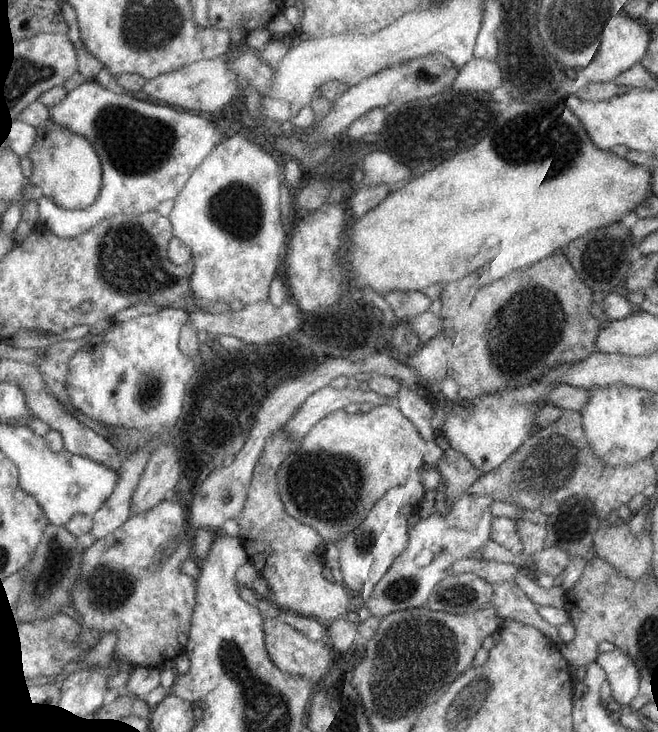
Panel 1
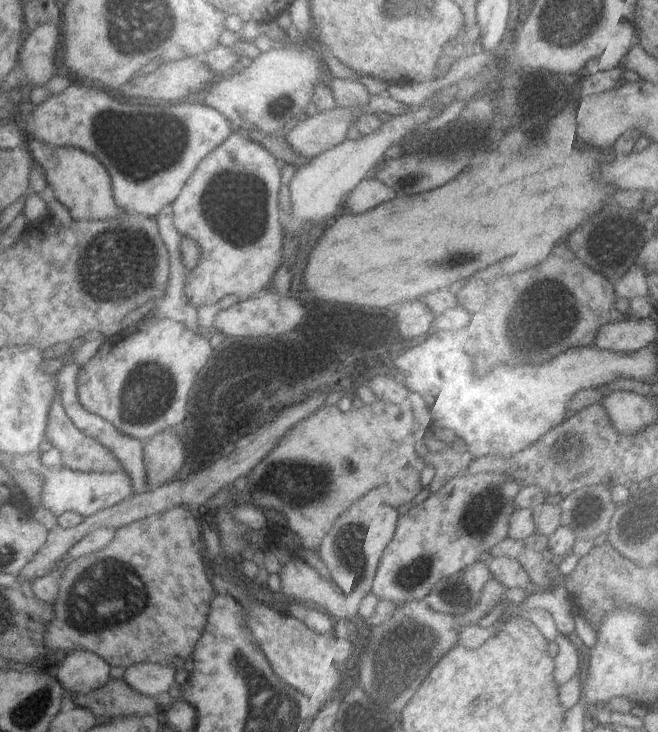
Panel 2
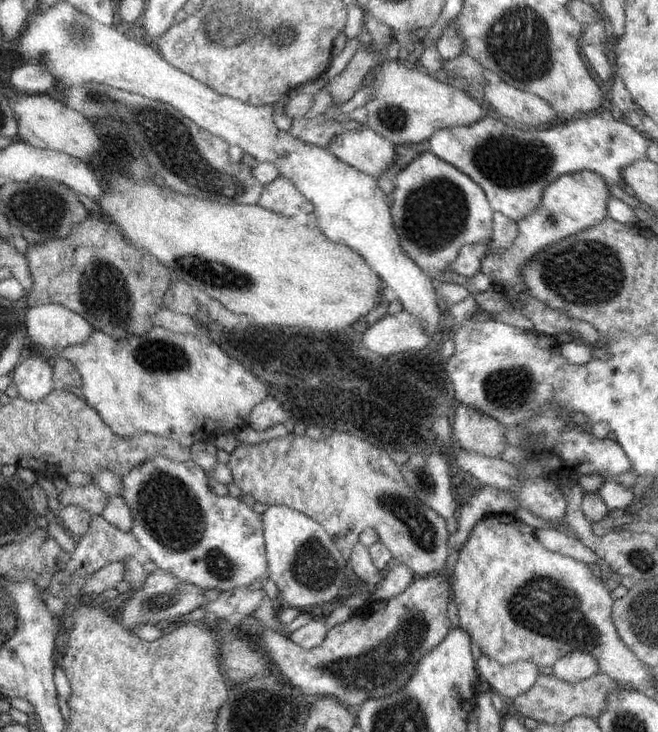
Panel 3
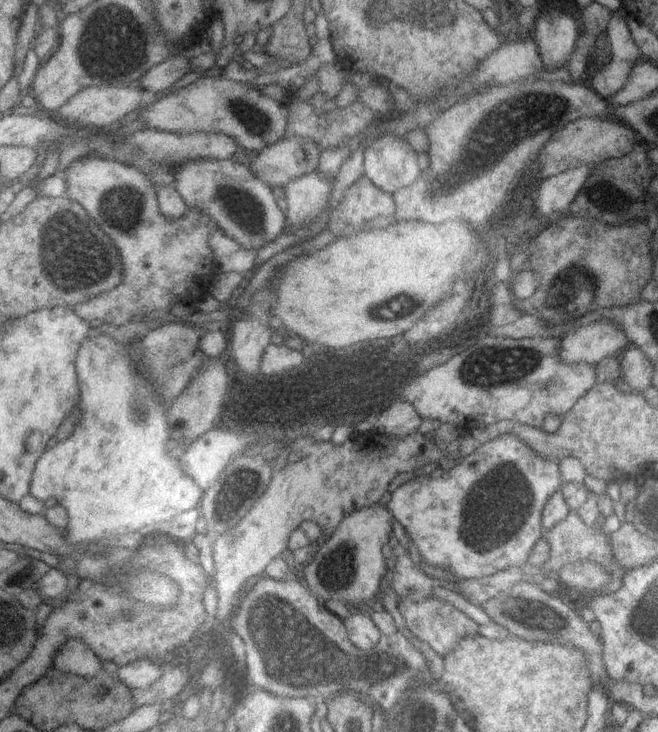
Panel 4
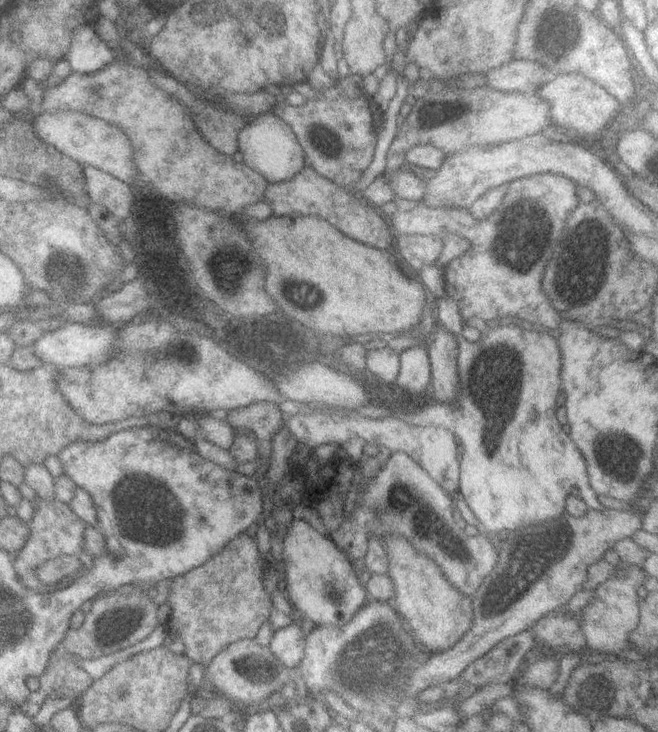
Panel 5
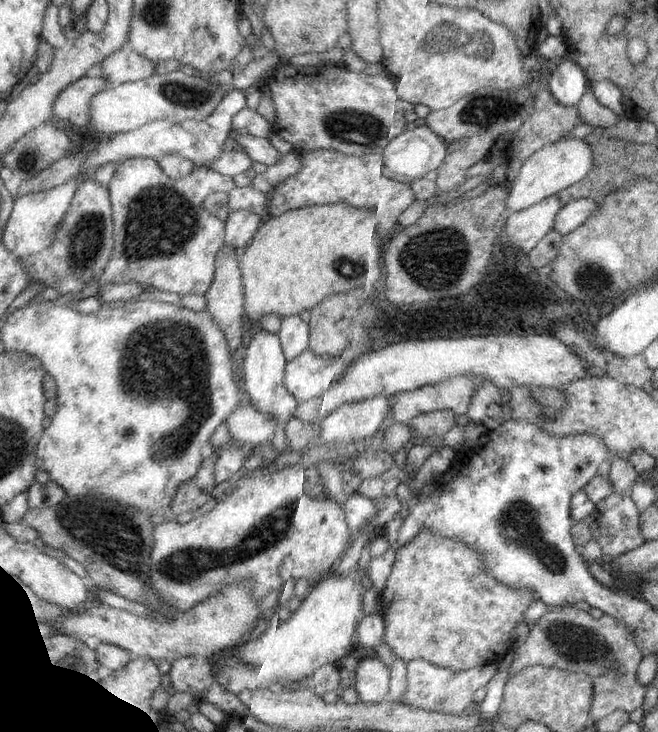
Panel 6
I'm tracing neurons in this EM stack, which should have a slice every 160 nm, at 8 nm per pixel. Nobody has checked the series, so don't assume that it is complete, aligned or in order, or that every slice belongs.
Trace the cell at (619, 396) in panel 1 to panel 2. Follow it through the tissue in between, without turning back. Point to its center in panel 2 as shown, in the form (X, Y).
(629, 412)

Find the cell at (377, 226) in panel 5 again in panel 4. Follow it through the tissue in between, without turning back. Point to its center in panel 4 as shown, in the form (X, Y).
(366, 201)

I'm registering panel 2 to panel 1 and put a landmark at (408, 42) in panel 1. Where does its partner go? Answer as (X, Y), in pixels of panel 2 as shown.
(413, 58)

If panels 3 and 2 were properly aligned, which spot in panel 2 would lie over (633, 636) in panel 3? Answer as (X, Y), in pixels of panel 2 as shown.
(21, 628)

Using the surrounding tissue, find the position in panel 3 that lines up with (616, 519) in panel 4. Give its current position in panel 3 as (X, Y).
(42, 512)

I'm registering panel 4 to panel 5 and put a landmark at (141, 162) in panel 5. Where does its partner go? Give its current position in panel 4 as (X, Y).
(513, 176)

